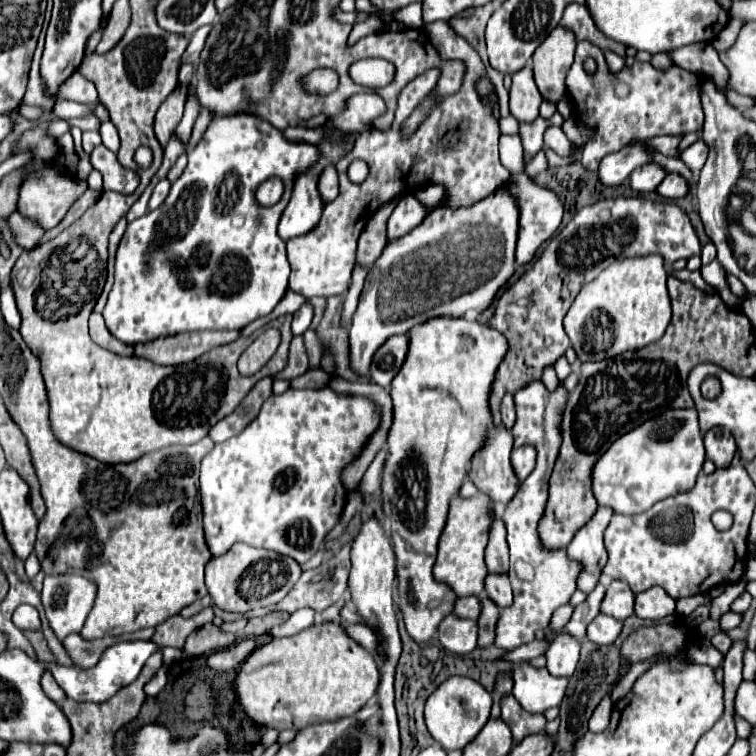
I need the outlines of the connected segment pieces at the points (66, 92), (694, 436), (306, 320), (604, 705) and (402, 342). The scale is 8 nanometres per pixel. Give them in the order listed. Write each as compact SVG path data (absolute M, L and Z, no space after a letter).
M79 73L71 75L71 79L63 83L63 89L59 89L59 99L77 101L77 103L93 103L95 95L97 95L95 85Z
M669 409L653 419L647 419L629 433L621 435L595 461L591 471L591 489L599 507L611 507L613 513L617 515L639 515L651 509L661 499L667 499L683 491L691 491L703 467L703 461L705 461L705 449L703 449L703 435L699 429L697 409Z
M303 303L303 307L293 315L293 321L291 321L291 329L293 329L293 335L301 335L309 323L311 323L311 317L313 317L313 309L309 303Z
M607 693L603 697L603 701L595 707L591 719L589 719L589 729L593 731L603 731L609 723L609 715L611 715L611 707L613 707L613 701L611 701L611 693Z
M393 335L387 339L387 345L381 345L371 361L371 381L389 387L395 371L403 365L403 355L407 353L407 335Z

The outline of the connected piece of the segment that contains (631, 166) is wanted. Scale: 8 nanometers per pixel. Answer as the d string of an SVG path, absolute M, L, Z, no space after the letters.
M635 145L635 147L623 147L621 151L609 153L601 159L599 169L597 169L597 177L603 185L613 187L613 185L621 185L623 181L627 181L627 177L631 175L631 171L639 169L641 165L645 165L649 161L649 153L647 153L647 145Z

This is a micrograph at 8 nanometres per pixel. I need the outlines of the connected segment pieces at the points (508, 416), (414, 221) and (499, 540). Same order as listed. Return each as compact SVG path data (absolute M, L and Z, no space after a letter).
M505 393L501 399L501 419L507 429L511 429L515 423L515 409L513 409L513 395L511 393Z
M413 195L399 199L387 221L387 241L391 243L401 235L409 233L413 227L417 227L423 221L425 215L427 209Z
M495 511L491 515L489 543L485 547L485 563L491 573L509 571L509 547L507 547L507 539L505 539L505 525Z

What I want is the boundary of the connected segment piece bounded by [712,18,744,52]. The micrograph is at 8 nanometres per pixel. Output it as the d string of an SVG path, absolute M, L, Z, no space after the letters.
M731 18L727 26L713 40L713 46L718 52L726 51L736 41L744 22L737 18Z

